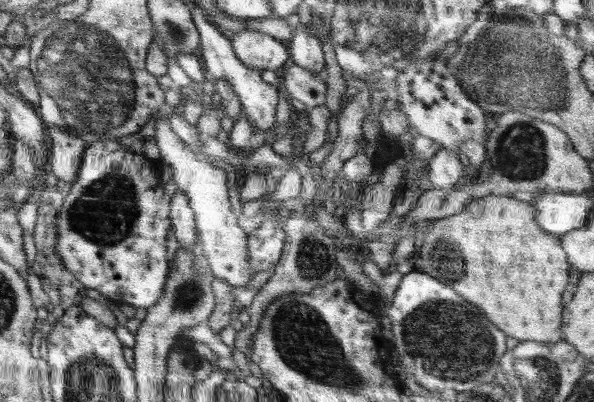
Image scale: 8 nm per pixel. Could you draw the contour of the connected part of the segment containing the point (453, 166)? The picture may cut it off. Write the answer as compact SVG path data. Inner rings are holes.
M440 149L429 160L430 190L454 188L464 174L464 168L458 159L458 152Z

